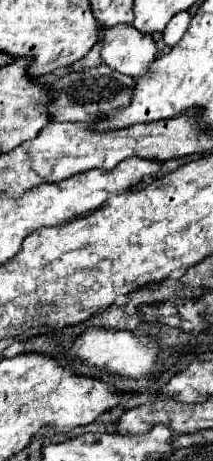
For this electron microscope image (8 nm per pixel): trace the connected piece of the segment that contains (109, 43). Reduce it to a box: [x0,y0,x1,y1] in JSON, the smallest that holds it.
[101,25,159,77]

